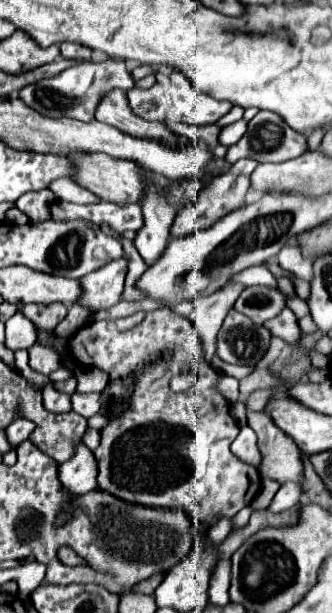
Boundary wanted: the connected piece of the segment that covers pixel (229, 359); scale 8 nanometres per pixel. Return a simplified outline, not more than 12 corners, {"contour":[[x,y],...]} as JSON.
{"contour":[[229,309],[217,333],[225,363],[257,365],[271,333]]}

